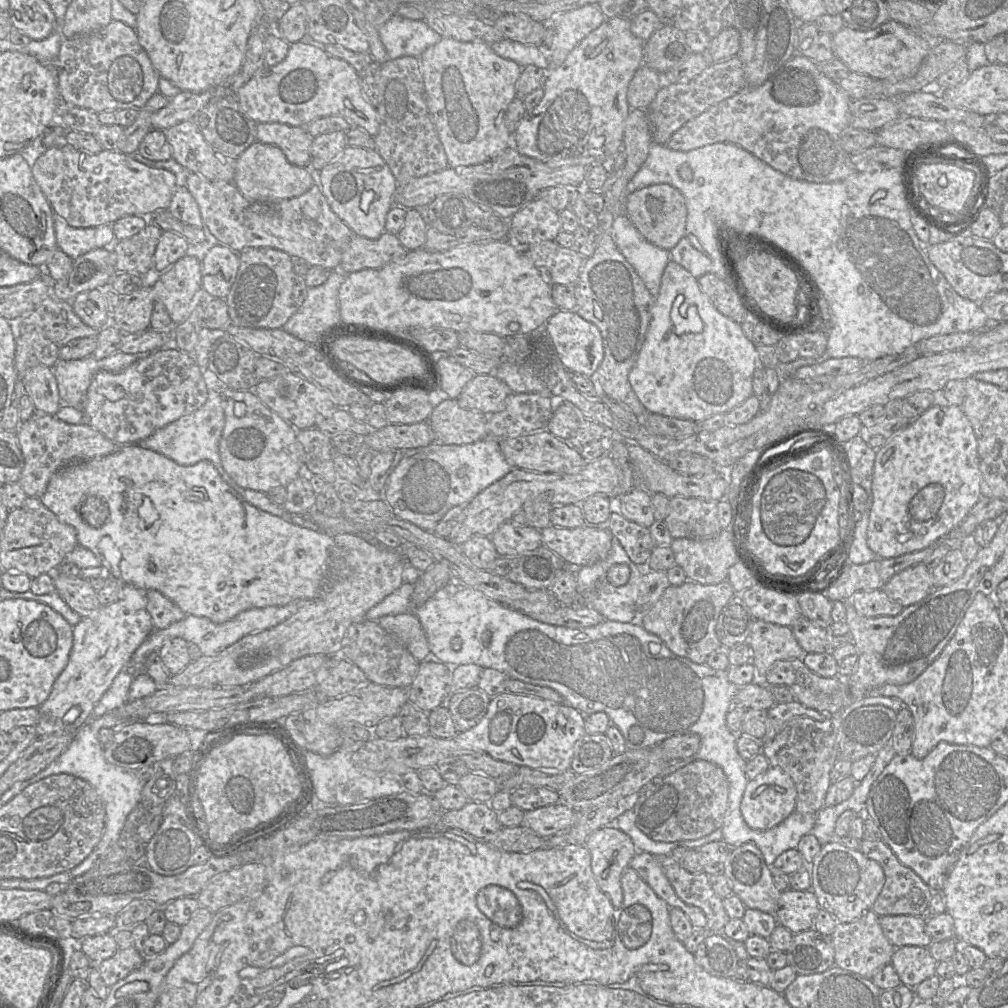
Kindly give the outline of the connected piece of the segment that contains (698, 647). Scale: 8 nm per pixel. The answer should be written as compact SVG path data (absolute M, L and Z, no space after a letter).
M687 580L680 586L670 585L656 604L638 617L638 621L646 631L658 636L675 655L696 664L706 664L708 656L722 648L716 625L722 609L735 595L727 580L714 585Z

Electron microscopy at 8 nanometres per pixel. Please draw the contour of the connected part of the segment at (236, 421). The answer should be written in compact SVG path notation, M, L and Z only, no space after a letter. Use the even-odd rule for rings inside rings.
M208 368L201 373L207 389L218 392L224 398L225 426L219 453L224 470L240 487L267 493L275 487L286 487L299 475L310 480L310 471L304 464L303 447L294 427L265 406L254 391L233 390ZM236 402L244 404L245 414L242 417L234 413Z

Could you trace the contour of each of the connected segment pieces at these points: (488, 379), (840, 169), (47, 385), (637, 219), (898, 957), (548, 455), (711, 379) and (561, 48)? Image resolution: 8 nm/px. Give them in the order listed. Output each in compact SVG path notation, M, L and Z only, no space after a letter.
M477 374L465 386L458 403L462 408L489 415L503 411L506 398L512 393L509 386L495 375Z
M796 53L784 65L782 65L773 75L771 75L762 85L757 87L745 86L741 91L730 98L727 98L718 104L710 107L699 116L686 122L680 129L678 129L665 144L668 148L677 151L690 151L696 148L704 147L706 145L715 143L733 143L739 145L758 157L760 160L780 171L781 173L792 177L796 180L813 182L813 183L831 183L842 181L852 175L856 170L850 161L850 155L840 145L840 137L842 133L851 126L850 105L852 100L840 87L839 83L833 81L824 75L820 64L811 59Z
M41 365L30 368L22 381L36 412L55 415L60 408L60 396L52 368Z
M654 184L630 193L624 200L624 211L644 238L659 248L674 248L685 234L685 199L678 189L669 184Z
M921 946L896 948L890 963L897 972L901 983L912 989L935 975L938 964L928 947Z
M548 430L537 431L526 436L505 438L499 442L505 460L513 468L535 472L573 474L580 471L587 463L579 449L569 442L557 438Z
M669 262L662 275L659 293L655 297L652 317L645 341L629 373L630 385L646 411L668 417L692 420L695 423L701 422L717 414L727 414L754 395L752 384L753 375L755 370L759 367L756 344L744 335L741 324L717 310L709 297L702 291L698 279L696 279L688 270L676 262Z
M585 4L556 16L549 25L553 29L550 44L552 67L561 65L574 47L606 19L598 4Z

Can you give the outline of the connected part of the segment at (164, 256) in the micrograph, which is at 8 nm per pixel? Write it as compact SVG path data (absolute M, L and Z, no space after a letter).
M163 231L153 258L154 276L164 272L187 255L187 249L188 242L183 236L171 231Z

